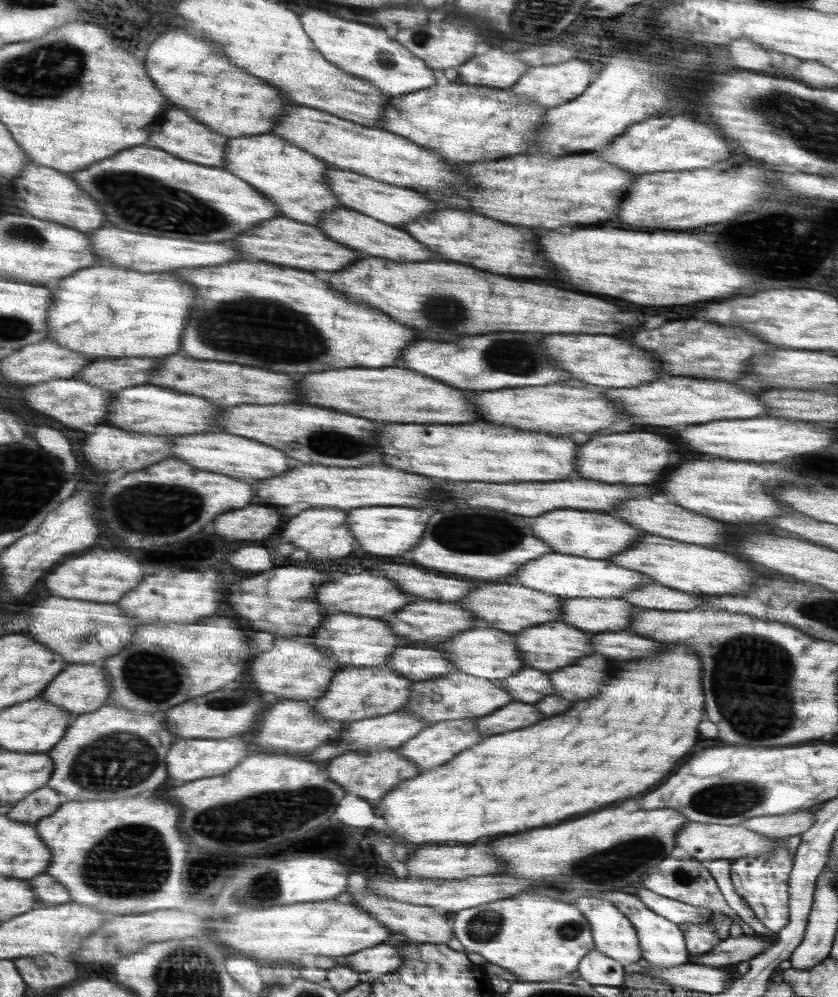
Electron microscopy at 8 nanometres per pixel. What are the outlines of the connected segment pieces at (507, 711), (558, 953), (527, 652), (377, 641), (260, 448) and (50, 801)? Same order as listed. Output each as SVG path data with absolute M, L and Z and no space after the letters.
M514 702L514 704L508 704L506 708L502 708L502 712L494 712L494 716L478 718L478 724L482 724L482 734L484 732L502 734L502 732L532 726L540 720L544 720L544 716L536 710L534 704Z
M520 894L453 915L456 916L455 937L464 944L466 952L482 954L488 962L512 970L524 981L568 980L581 960L596 947L592 925L573 900Z
M542 624L538 628L528 628L526 632L518 632L518 644L522 644L522 656L526 656L526 664L538 670L558 670L560 662L562 668L570 666L576 662L576 658L584 658L594 654L592 642L590 642L590 634L584 630L576 630L570 624Z
M336 614L328 616L328 622L318 628L314 634L314 644L318 644L324 652L328 646L328 656L332 660L338 660L344 666L378 666L378 664L388 664L388 656L394 652L398 646L398 636L394 630L370 616L358 616L358 614Z
M228 432L222 434L198 434L198 436L180 436L178 438L178 446L174 450L176 458L184 458L188 462L192 462L198 468L206 468L212 472L226 472L230 476L238 476L238 478L272 478L272 476L280 476L284 472L290 470L288 458L282 450L250 440L250 438L242 438L242 436L234 436Z
M46 785L12 807L7 815L22 823L38 824L43 818L56 814L68 802L68 796Z

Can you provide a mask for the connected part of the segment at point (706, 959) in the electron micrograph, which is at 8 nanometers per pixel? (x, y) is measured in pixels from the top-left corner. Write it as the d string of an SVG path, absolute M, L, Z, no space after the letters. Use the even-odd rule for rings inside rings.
M741 935L736 938L728 938L722 940L722 944L718 944L718 948L714 948L714 952L710 952L710 956L702 956L702 958L692 958L690 963L710 966L718 968L718 966L726 966L726 964L738 964L738 962L749 961L754 956L761 955L763 951L768 950L776 942L775 936L762 937Z

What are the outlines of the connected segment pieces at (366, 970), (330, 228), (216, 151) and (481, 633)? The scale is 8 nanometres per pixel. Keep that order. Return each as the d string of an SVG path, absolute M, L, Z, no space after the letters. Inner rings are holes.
M390 944L366 948L366 952L355 952L352 956L346 956L346 960L346 966L366 978L370 978L370 976L378 978L378 976L394 972L402 966L398 948L394 948ZM366 974L370 974L370 976L366 976Z
M338 208L338 212L326 212L326 216L320 220L320 228L332 238L338 240L346 246L356 246L358 250L366 250L372 256L382 256L382 258L392 258L392 260L402 260L402 262L426 262L436 258L434 252L430 248L426 248L426 244L418 242L416 238L412 238L410 234L384 224L380 220L374 220L366 214L354 212L354 210L344 210Z
M172 110L166 114L166 120L162 124L156 124L154 136L150 138L154 142L154 148L164 148L176 156L182 156L184 160L194 160L200 164L214 164L214 166L224 166L226 164L226 152L230 146L230 138L224 134L214 132L210 126L194 118L188 110Z
M474 628L470 632L462 632L462 636L454 636L454 640L448 640L438 648L442 648L442 652L454 660L456 668L466 674L482 678L508 678L520 670L520 650L516 646L516 638L496 628Z

